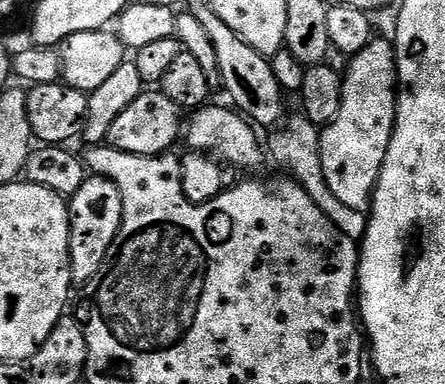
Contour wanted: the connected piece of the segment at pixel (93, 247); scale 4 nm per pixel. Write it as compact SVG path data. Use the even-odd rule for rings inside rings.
M85 177L82 188L74 192L68 202L70 216L70 269L73 283L91 283L99 275L102 264L114 244L124 219L124 197L108 178Z

